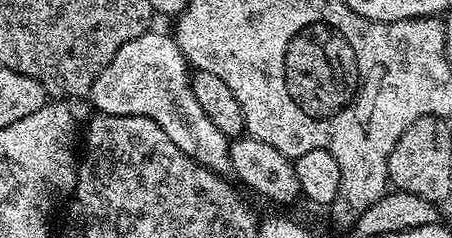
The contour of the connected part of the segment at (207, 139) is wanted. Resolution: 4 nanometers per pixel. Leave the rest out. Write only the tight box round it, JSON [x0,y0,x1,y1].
[90,30,230,173]

